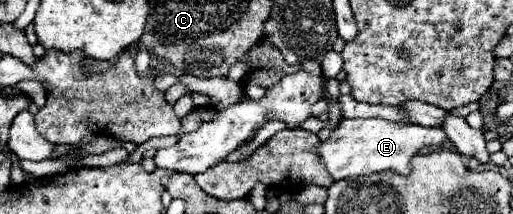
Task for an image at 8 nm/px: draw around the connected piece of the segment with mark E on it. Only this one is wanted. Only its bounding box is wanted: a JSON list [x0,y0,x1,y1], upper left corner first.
[317,119,449,181]

